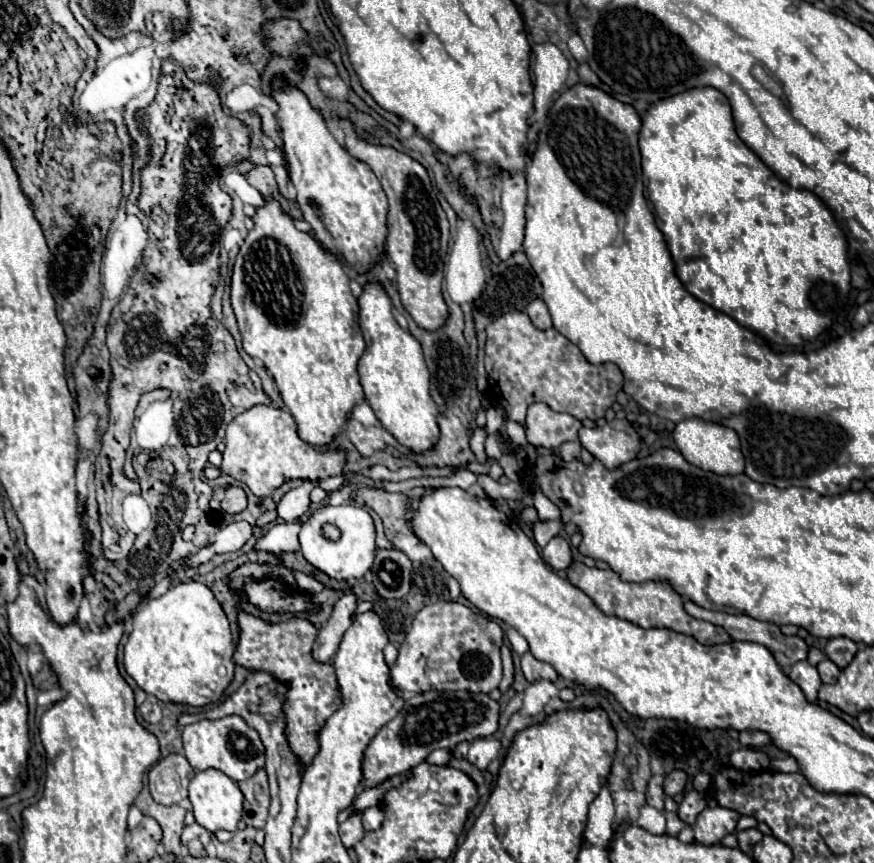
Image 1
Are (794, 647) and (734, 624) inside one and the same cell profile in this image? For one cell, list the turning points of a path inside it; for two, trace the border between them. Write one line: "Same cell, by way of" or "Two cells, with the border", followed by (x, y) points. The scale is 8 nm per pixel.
Same cell, by way of (793, 647), (746, 628)

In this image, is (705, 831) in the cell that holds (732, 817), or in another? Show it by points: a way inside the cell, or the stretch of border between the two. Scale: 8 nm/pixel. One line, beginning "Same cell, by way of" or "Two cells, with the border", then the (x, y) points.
Same cell, by way of (708, 823)

